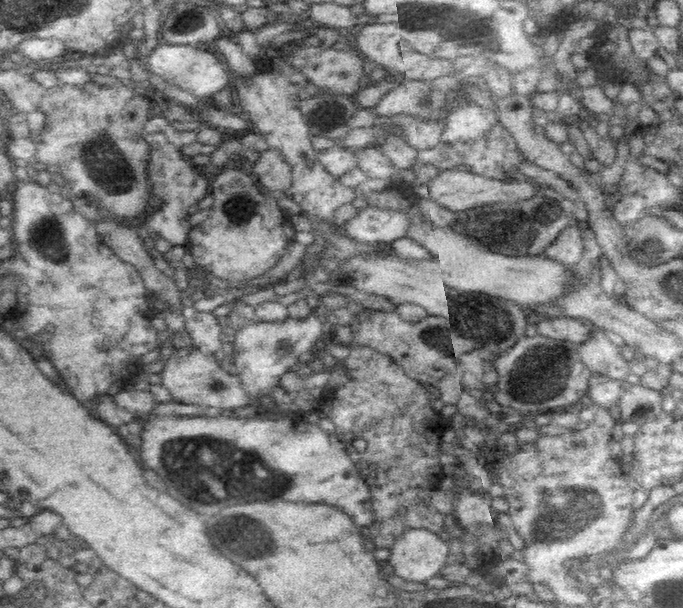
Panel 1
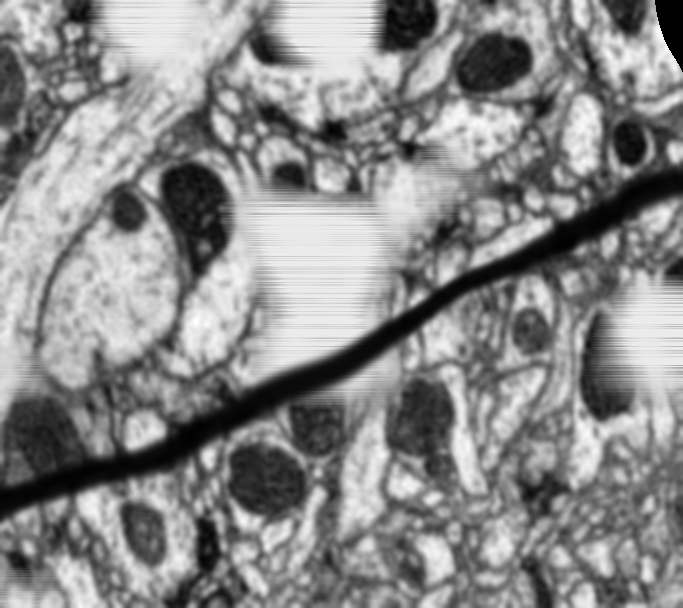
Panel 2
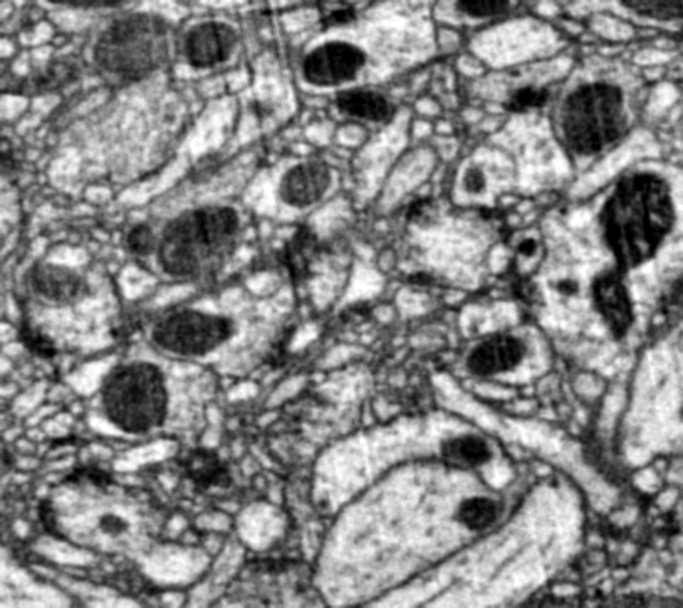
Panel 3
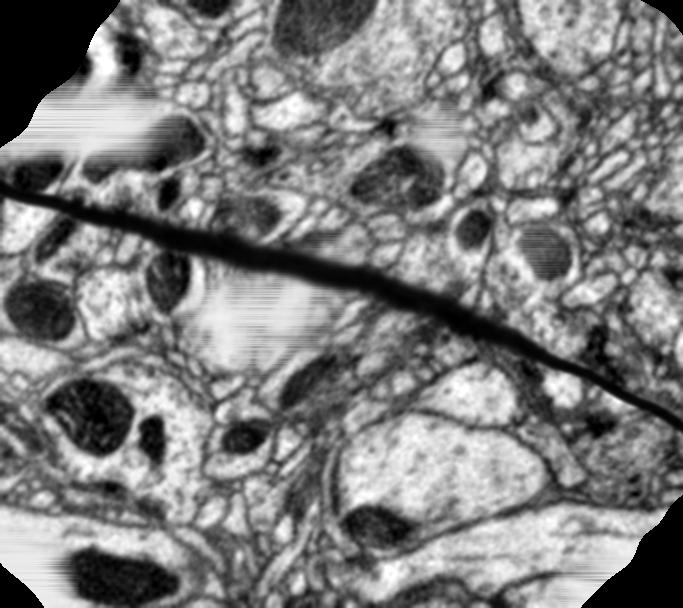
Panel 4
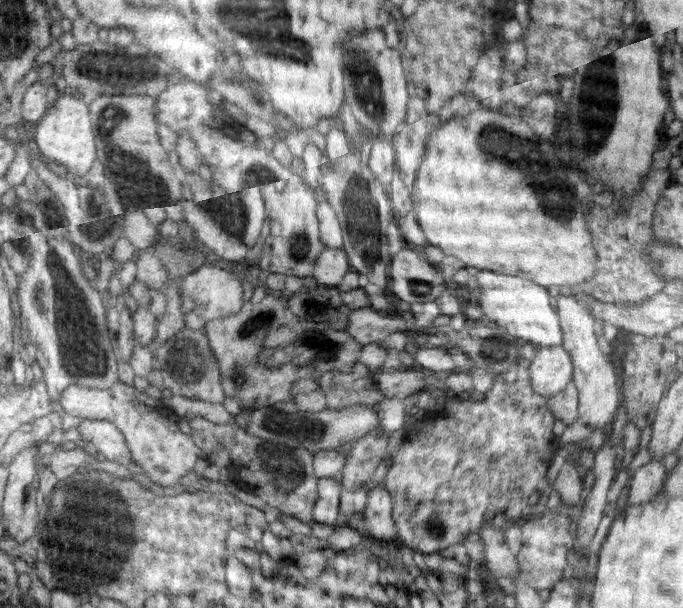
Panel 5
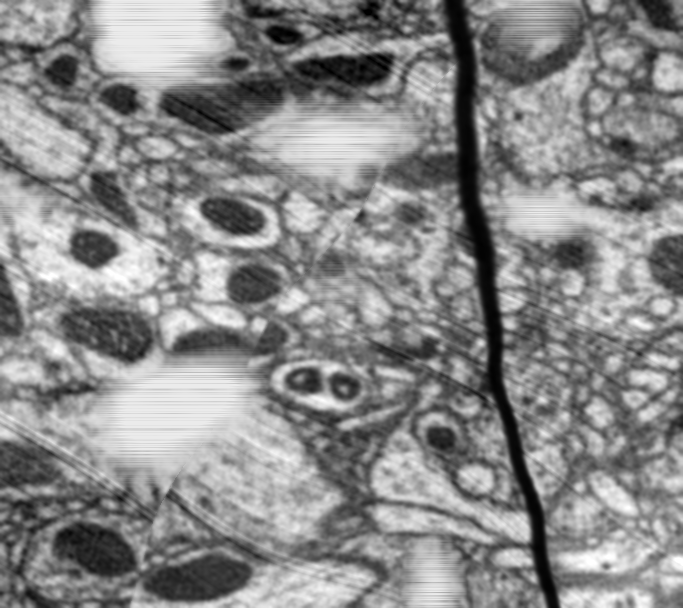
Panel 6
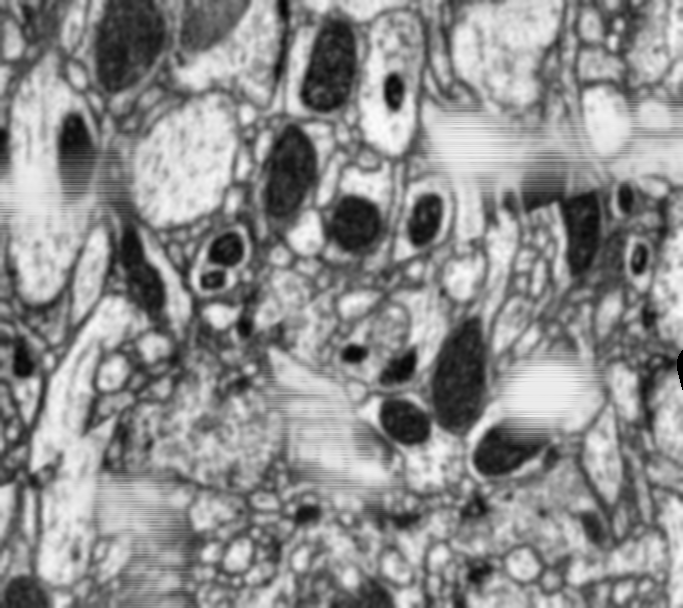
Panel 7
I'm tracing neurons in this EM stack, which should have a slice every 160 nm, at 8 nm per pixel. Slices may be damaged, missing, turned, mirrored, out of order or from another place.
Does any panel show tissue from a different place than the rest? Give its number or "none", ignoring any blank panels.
none

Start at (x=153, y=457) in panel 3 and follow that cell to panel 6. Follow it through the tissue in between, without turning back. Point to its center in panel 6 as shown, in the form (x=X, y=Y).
(x=606, y=486)

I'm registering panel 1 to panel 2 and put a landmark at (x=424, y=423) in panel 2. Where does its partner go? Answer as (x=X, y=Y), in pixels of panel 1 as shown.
(x=493, y=224)

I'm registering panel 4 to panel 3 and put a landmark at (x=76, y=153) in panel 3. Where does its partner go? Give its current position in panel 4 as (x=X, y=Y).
(x=435, y=18)

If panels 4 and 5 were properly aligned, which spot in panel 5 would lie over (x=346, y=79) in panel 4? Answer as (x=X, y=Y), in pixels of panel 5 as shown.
(x=155, y=494)

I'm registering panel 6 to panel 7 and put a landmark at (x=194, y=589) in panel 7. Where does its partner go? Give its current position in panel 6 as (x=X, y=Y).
(x=670, y=424)

